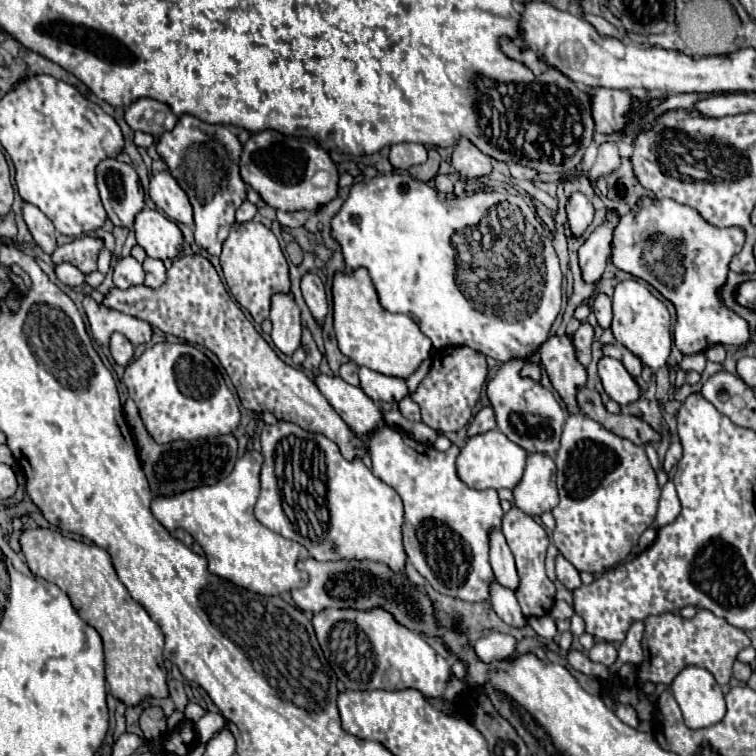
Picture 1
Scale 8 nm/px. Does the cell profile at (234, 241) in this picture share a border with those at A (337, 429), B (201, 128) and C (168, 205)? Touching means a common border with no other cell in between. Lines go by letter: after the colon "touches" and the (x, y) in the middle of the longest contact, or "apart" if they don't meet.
A: touches (233, 298)
B: touches (225, 239)
C: apart

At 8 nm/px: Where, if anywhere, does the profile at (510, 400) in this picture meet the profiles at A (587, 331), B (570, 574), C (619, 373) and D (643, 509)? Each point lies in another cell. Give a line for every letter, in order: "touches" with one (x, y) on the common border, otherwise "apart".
A: apart
B: apart
C: apart
D: touches (560, 436)

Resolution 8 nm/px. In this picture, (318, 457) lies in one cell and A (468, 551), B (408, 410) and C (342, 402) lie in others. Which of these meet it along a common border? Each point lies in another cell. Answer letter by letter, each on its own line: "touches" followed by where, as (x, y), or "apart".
A: touches (402, 505)
B: apart
C: apart

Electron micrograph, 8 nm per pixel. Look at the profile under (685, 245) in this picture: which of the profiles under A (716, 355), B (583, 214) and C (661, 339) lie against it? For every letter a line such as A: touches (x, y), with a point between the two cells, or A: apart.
A: touches (716, 344)
B: apart
C: touches (671, 336)

